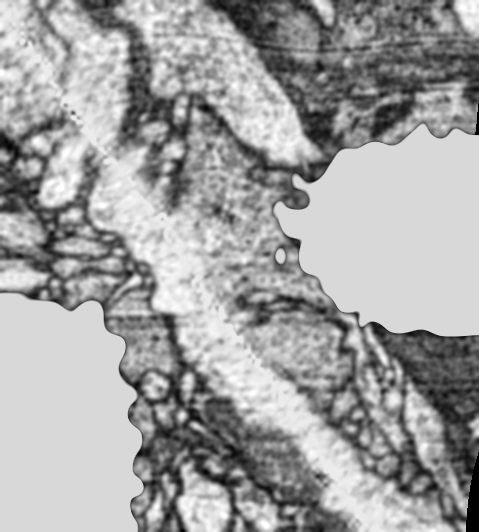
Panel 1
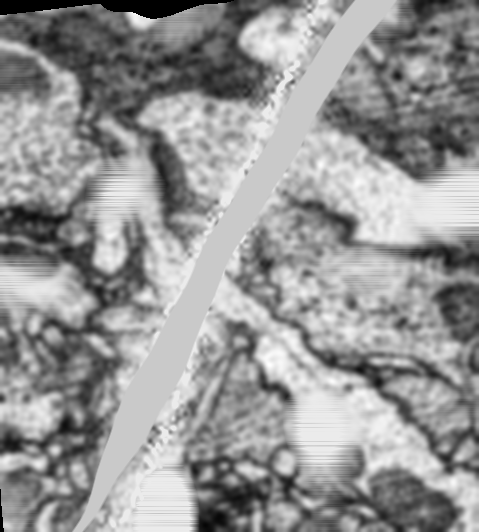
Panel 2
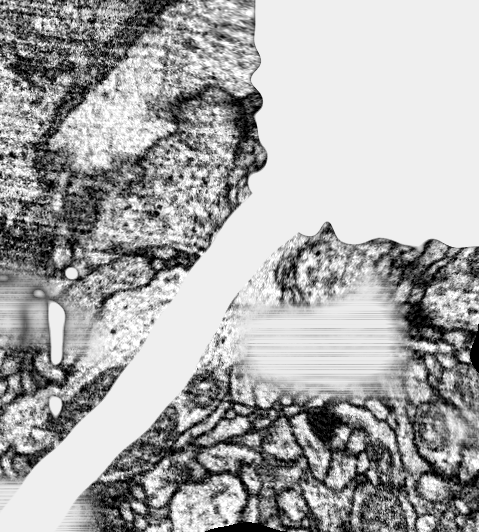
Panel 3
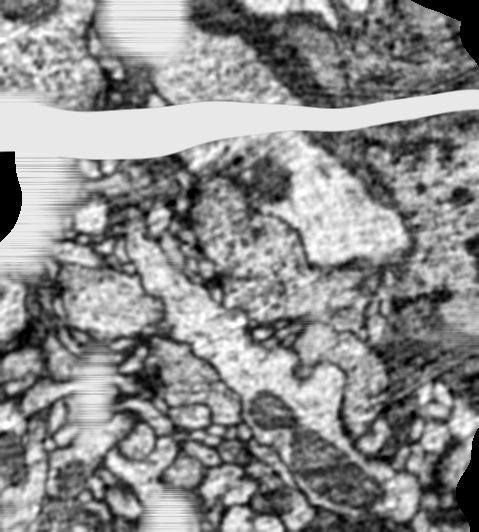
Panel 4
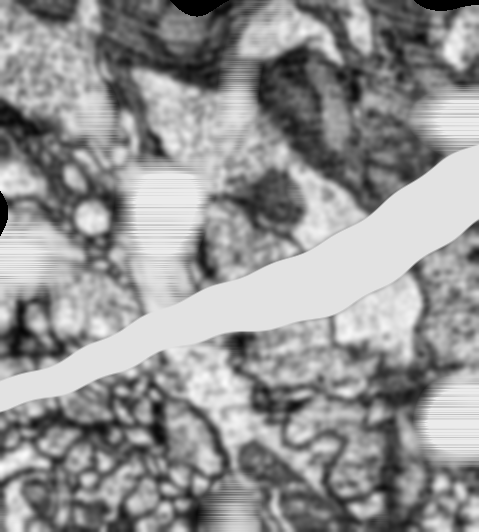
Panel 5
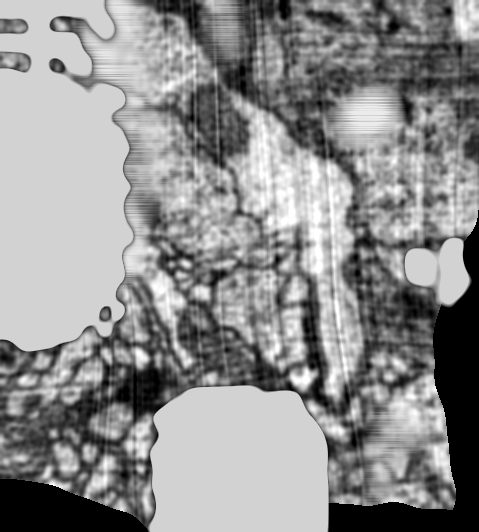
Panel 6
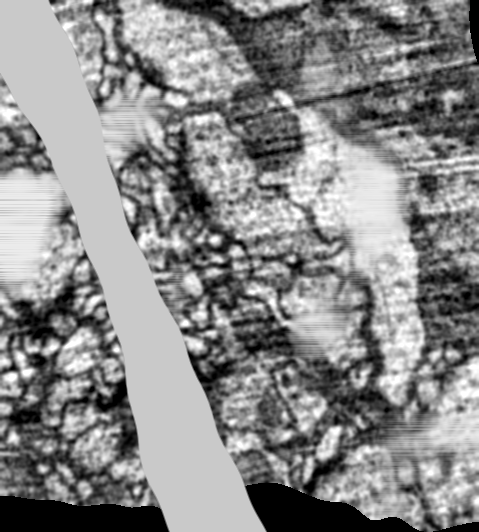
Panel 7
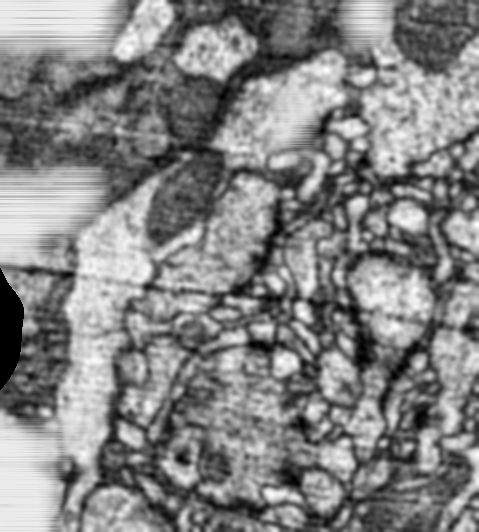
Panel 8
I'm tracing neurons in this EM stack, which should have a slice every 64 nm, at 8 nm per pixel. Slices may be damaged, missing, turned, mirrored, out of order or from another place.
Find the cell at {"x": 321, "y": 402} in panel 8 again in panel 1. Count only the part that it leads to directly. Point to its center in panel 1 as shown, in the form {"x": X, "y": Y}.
{"x": 154, "y": 386}

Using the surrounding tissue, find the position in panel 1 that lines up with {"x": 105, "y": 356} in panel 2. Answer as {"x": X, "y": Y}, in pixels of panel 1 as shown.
{"x": 42, "y": 272}

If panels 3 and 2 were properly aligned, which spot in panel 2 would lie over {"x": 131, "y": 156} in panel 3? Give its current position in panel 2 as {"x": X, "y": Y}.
{"x": 413, "y": 265}

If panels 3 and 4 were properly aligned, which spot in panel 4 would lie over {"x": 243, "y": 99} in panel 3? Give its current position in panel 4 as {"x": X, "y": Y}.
{"x": 193, "y": 177}

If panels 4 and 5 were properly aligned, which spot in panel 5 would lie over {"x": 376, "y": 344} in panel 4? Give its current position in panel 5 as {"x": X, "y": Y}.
{"x": 382, "y": 417}

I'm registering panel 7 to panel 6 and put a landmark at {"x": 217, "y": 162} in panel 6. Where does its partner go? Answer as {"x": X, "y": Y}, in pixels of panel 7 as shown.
{"x": 262, "y": 154}

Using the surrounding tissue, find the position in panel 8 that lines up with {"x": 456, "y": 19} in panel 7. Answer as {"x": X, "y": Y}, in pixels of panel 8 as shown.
{"x": 4, "y": 77}

